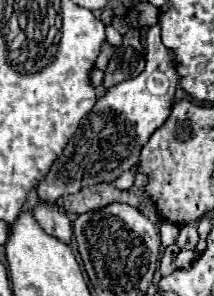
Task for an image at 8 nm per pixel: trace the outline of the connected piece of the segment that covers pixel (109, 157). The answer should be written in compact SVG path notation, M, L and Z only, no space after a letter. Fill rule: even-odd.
M155 24L147 32L147 66L145 70L133 78L125 80L111 90L105 92L103 98L95 102L91 112L81 120L81 128L69 140L67 148L63 150L61 158L51 166L47 178L39 184L37 196L45 204L55 204L55 200L63 194L75 194L85 186L99 184L99 182L115 182L125 170L131 170L139 162L141 148L147 144L149 136L167 120L171 112L171 104L175 92L179 88L179 74L177 62L173 60L175 52L165 48L161 42L161 26ZM161 70L169 76L171 86L167 94L153 96L149 94L145 82L151 72Z

